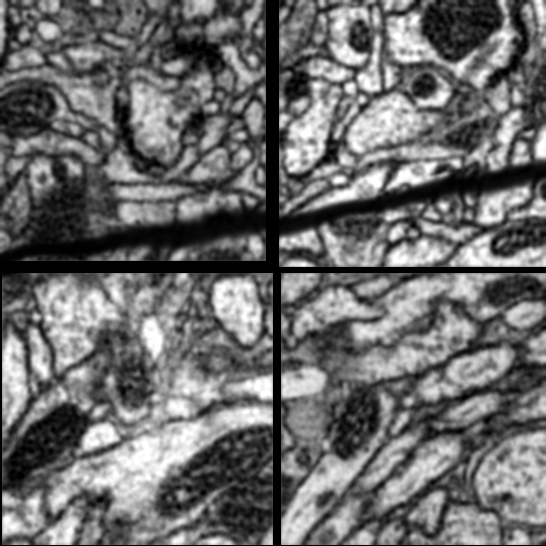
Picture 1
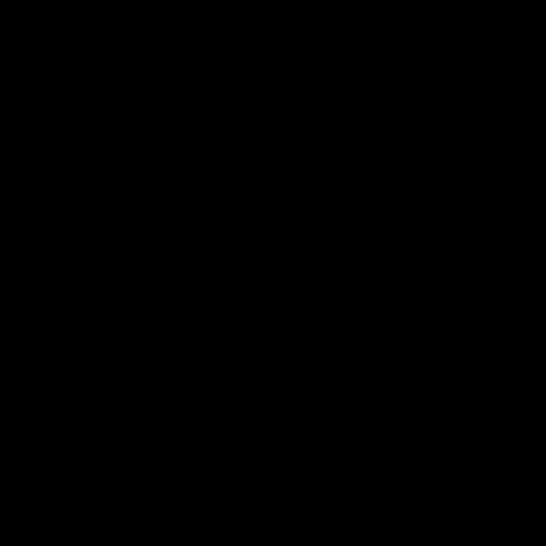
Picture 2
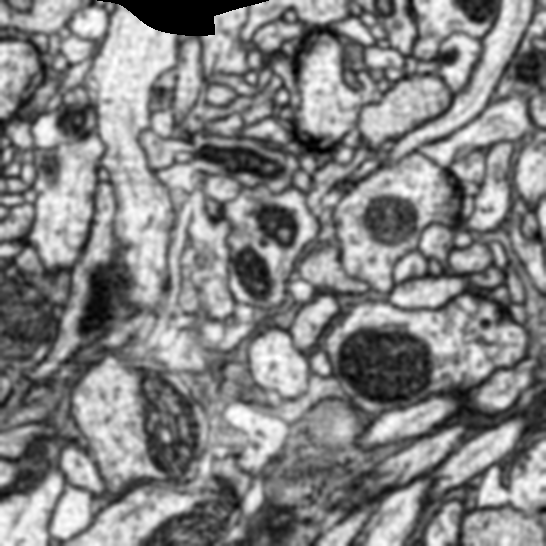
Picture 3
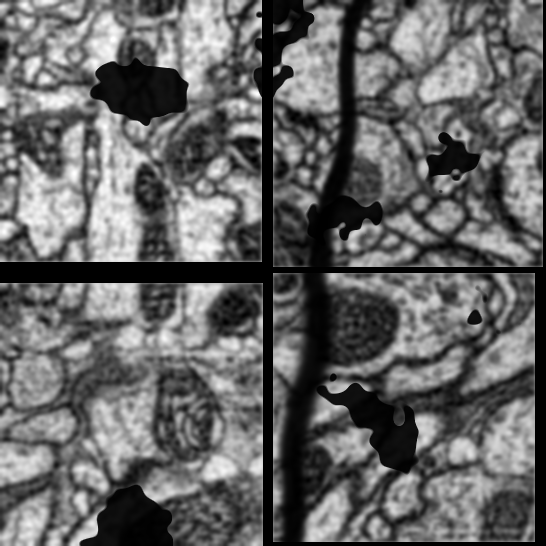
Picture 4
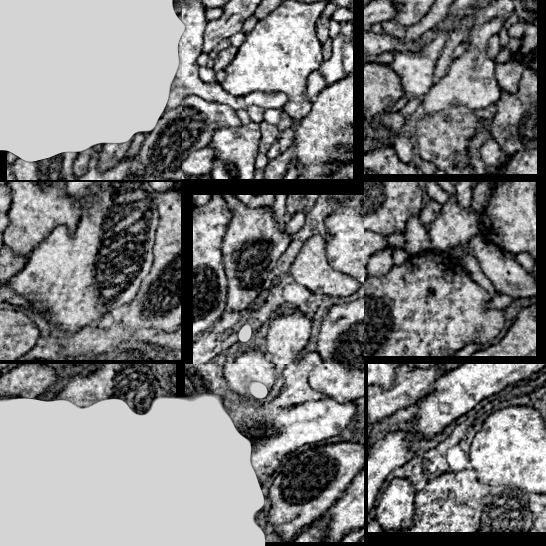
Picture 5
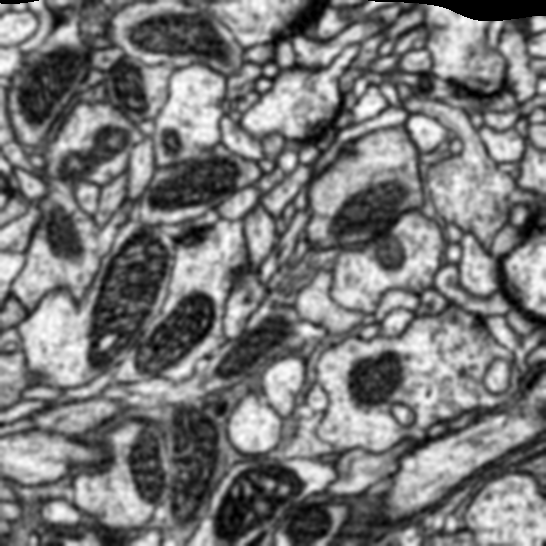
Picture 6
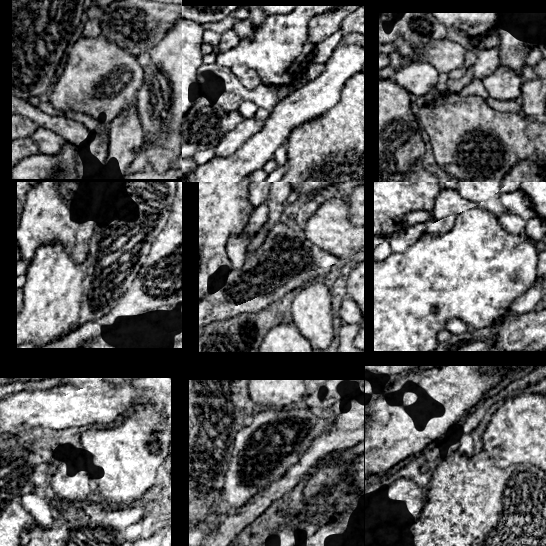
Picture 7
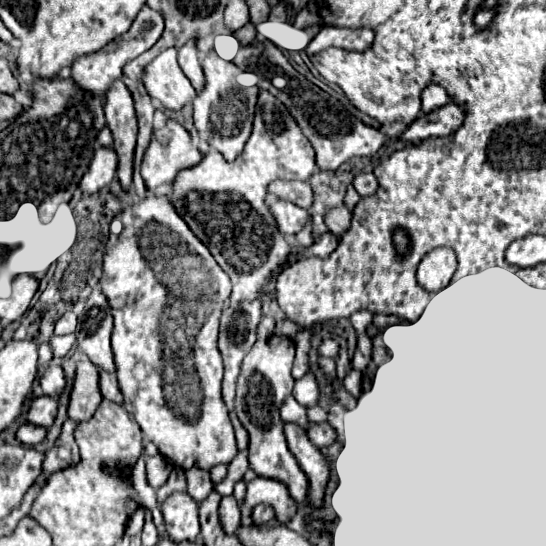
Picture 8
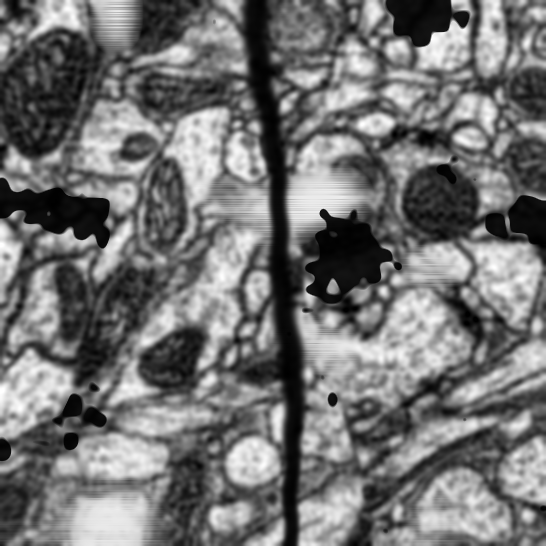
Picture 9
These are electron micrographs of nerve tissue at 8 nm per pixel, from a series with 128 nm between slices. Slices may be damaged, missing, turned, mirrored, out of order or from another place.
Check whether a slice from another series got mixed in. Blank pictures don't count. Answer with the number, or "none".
8

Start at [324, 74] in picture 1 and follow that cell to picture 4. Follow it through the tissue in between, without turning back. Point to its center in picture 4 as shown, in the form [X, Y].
[365, 40]

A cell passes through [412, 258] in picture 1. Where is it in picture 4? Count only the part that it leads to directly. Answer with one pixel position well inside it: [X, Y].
[446, 215]

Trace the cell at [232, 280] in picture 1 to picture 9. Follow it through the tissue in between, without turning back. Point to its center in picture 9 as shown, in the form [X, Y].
[252, 463]

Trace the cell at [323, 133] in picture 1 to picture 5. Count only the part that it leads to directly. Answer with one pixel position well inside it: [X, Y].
[280, 54]

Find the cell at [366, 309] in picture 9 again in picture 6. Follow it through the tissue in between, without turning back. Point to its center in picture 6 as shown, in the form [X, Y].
[431, 303]

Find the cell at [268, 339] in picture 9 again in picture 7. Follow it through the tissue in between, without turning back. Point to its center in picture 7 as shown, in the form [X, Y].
[280, 190]

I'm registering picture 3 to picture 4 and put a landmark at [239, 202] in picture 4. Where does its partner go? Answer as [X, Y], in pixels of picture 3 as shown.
[248, 227]

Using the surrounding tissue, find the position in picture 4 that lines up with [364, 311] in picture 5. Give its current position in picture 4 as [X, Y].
[360, 306]

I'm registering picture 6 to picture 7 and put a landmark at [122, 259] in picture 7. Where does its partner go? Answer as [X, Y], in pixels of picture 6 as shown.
[115, 333]

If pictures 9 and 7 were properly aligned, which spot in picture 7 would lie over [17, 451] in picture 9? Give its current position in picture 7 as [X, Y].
[9, 407]

